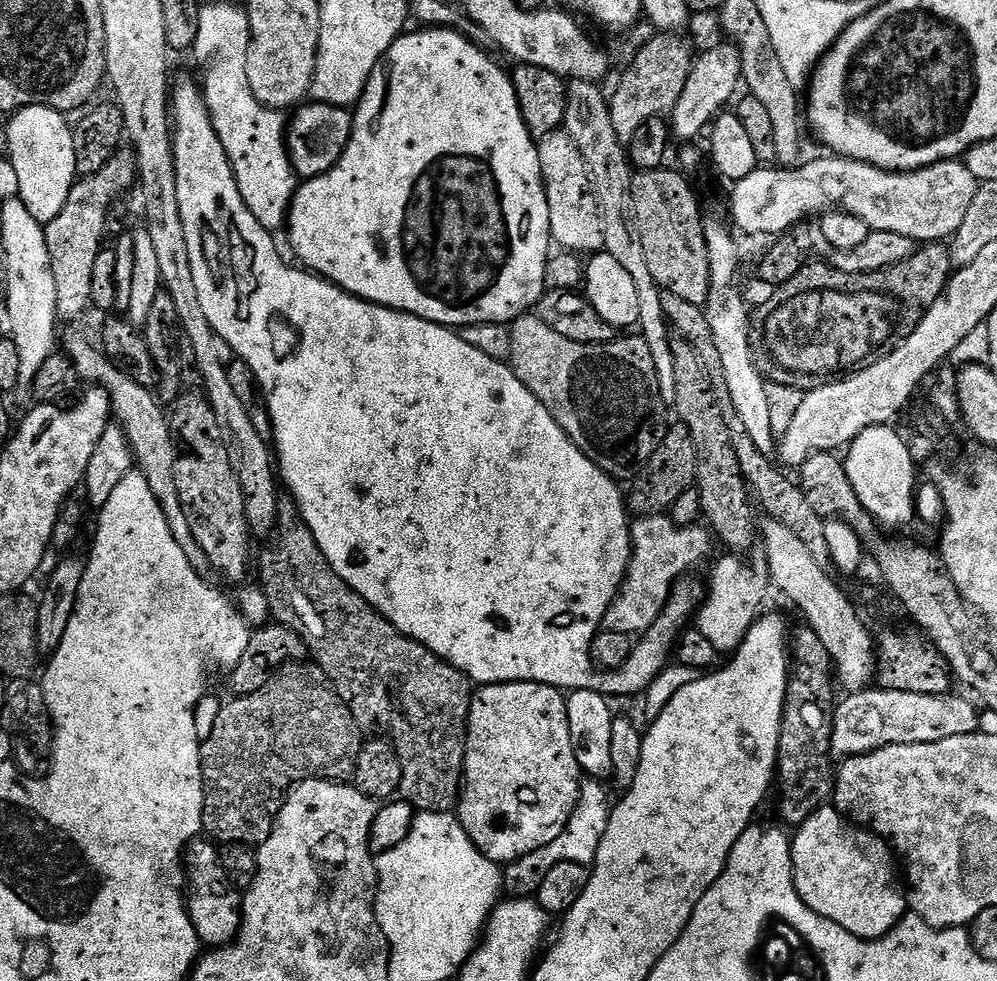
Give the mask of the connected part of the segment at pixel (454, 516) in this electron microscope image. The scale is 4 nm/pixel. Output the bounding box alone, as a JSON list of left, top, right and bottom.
[170,80,705,777]

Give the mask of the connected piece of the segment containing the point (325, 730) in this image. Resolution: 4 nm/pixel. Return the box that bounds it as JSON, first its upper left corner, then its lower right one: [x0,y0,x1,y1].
[200,662,366,846]

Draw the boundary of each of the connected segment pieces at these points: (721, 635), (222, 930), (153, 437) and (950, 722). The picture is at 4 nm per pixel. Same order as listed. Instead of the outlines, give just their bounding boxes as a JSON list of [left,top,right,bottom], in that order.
[[696,554,770,652],[186,838,242,946],[66,336,209,569],[832,686,981,758]]

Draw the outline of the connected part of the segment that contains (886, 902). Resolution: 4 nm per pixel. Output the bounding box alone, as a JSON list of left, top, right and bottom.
[791,806,906,940]

